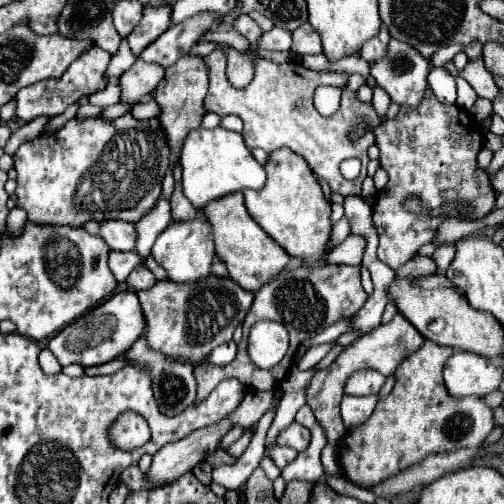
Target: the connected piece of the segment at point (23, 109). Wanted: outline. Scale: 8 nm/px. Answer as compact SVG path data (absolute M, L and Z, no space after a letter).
M91 47L87 53L83 53L77 61L71 63L71 67L65 71L65 75L61 79L47 79L47 81L39 81L31 87L25 87L21 89L17 95L15 95L15 117L29 123L33 121L35 117L39 115L61 115L71 103L79 101L81 97L89 97L93 93L99 93L107 87L107 77L105 77L105 71L107 71L107 63L109 63L111 55L107 51L103 51L101 47Z

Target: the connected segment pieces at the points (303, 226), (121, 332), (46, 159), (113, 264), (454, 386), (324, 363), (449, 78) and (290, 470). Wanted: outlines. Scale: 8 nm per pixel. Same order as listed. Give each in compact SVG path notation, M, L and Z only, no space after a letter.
M277 149L269 155L269 163L265 165L267 171L267 183L259 191L245 191L245 207L251 213L251 217L265 229L265 233L277 241L291 257L297 257L307 263L323 261L327 249L329 249L329 237L331 237L331 203L325 199L313 171L309 169L307 161L299 155L295 155L291 149Z
M119 291L107 301L103 301L99 307L91 309L87 315L79 317L71 325L67 325L63 331L59 331L51 341L49 349L51 353L59 359L59 363L71 365L79 363L83 367L93 367L107 363L119 355L123 355L143 333L145 329L145 319L143 311L137 299L137 293L133 291Z
M131 113L117 119L103 117L73 117L61 129L41 133L31 141L25 141L13 155L17 169L17 205L27 211L27 217L35 223L57 223L75 225L95 219L121 219L135 223L139 221L159 199L161 181L169 169L169 147L159 119L139 121Z
M109 251L109 269L117 281L125 281L133 267L139 263L141 259L135 251Z
M455 351L445 363L443 377L453 397L485 397L487 393L499 389L503 369L487 357L469 351Z
M340 345L333 347L330 352L313 368L313 370L318 371L329 367L344 349L345 347Z
M433 67L429 73L429 85L441 103L455 103L455 77L441 67Z
M319 423L313 425L311 429L311 443L307 447L307 451L299 453L293 461L293 465L287 465L281 475L283 479L289 483L293 479L299 479L299 481L319 481L323 479L325 471L323 471L323 465L321 465L321 449L327 445L327 437L325 437L325 431Z

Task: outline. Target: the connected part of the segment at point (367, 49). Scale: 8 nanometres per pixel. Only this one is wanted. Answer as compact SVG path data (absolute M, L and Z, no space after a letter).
M381 25L379 29L379 35L375 35L375 39L369 39L369 43L363 43L361 47L361 57L365 61L375 61L375 59L381 59L385 55L385 47L389 43L389 33L387 33L387 27Z

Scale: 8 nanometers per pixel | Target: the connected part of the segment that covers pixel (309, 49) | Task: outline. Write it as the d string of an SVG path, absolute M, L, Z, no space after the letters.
M303 23L299 29L293 31L291 51L297 53L299 57L301 57L301 55L307 55L307 53L313 53L313 55L321 53L321 51L323 51L323 45L321 45L319 33L317 33L309 23Z

